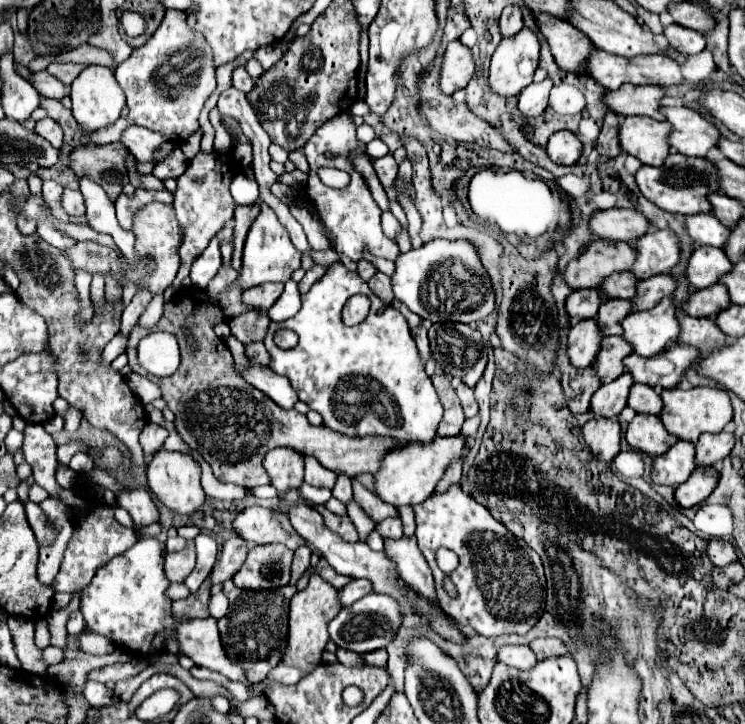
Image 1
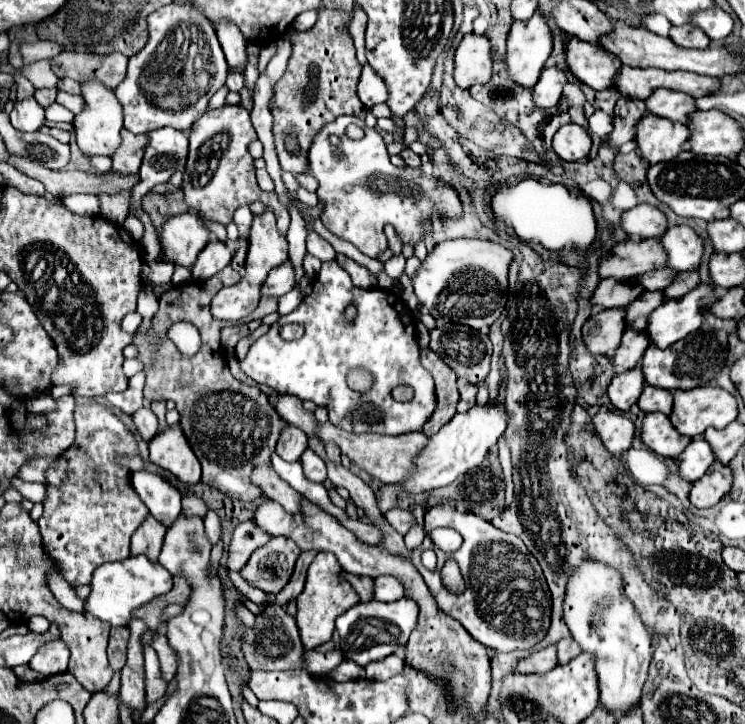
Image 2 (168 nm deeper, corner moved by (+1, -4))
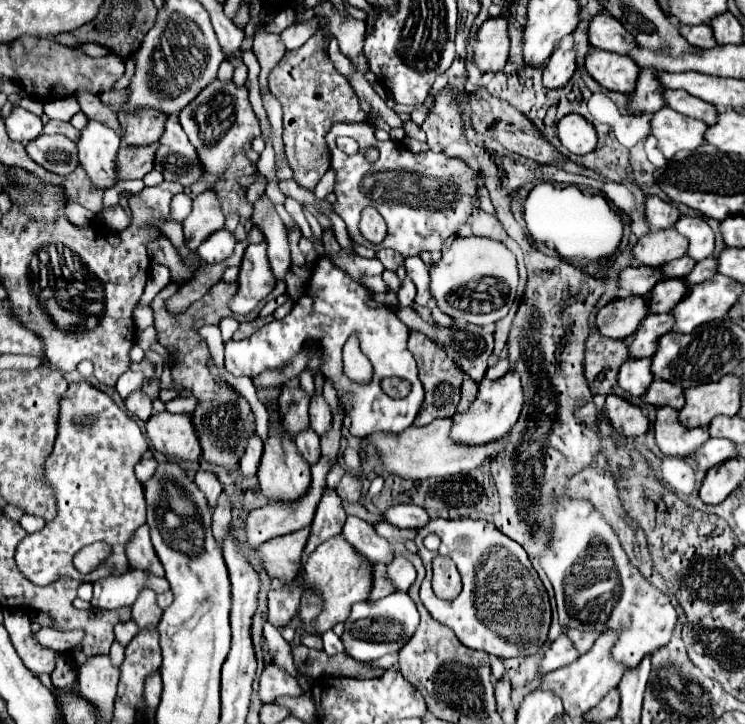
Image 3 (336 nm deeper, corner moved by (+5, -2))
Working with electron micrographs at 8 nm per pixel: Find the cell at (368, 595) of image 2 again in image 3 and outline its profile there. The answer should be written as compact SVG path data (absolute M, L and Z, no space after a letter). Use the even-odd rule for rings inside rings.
M375 563L373 567L373 591L369 595L371 601L377 601L385 595L391 595L395 591L391 579L387 579L387 567L381 565L381 563Z

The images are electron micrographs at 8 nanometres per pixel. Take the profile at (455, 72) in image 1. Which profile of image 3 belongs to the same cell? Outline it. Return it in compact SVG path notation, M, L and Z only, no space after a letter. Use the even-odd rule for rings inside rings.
M507 17L487 19L481 25L473 47L475 47L475 61L483 73L501 71L509 59Z

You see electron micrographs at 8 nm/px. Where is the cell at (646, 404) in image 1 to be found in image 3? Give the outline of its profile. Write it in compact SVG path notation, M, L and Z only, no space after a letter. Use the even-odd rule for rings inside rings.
M655 379L645 393L645 403L649 403L649 405L671 405L675 409L681 409L685 403L683 387L675 387L673 383L667 383L665 379Z

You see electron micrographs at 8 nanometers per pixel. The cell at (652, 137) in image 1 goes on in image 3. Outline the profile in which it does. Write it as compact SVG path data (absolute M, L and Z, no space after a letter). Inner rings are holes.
M663 107L661 111L657 111L651 119L651 133L657 137L657 147L659 151L671 159L677 151L683 151L683 149L697 149L705 139L703 139L703 133L707 131L707 123L699 121L699 119L687 119L687 115L679 115L677 111L671 111L669 107Z

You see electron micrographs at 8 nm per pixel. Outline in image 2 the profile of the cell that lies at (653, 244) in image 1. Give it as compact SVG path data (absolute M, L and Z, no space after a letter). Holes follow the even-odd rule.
M669 227L659 241L667 253L665 265L669 269L673 269L675 273L697 269L703 255L703 241L691 227Z

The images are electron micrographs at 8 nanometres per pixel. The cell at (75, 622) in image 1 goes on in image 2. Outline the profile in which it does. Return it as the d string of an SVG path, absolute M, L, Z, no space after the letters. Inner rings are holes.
M55 639L47 645L41 645L35 657L29 661L29 667L43 677L49 675L59 675L67 671L67 661L69 661L69 649L63 645L63 639Z

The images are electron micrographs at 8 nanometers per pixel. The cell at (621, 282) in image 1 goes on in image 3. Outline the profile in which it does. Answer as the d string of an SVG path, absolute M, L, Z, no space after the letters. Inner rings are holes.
M681 257L681 259L675 259L675 261L671 261L671 263L665 263L661 269L663 269L663 273L667 275L667 277L683 277L683 275L687 275L687 271L691 271L691 267L695 267L695 259L691 259L691 257Z

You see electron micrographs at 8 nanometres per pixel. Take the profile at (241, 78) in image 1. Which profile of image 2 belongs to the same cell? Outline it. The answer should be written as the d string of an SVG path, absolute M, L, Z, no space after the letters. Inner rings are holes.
M221 23L215 31L217 31L219 43L223 47L229 67L243 73L247 67L247 53L245 53L247 41L245 41L245 37L241 35L241 31L233 23Z

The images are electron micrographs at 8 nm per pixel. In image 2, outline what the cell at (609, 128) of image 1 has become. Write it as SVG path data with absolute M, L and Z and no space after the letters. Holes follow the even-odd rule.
M621 97L615 105L615 115L613 115L613 131L607 137L607 145L611 149L619 149L623 143L631 141L635 135L635 125L637 121L645 115L645 105L639 99L631 97Z

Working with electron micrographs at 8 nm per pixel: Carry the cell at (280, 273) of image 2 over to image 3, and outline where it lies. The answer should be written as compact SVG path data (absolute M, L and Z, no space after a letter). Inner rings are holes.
M263 193L255 205L253 205L253 215L251 215L253 225L263 233L263 239L267 243L267 255L271 269L277 279L283 279L285 273L291 267L291 257L289 257L289 241L287 241L287 229L273 209L273 203L269 197Z

